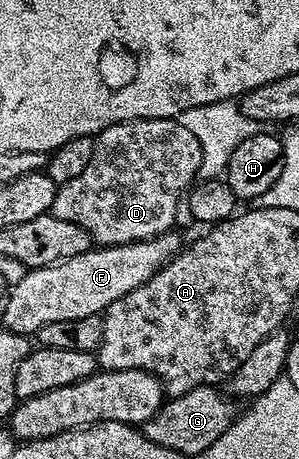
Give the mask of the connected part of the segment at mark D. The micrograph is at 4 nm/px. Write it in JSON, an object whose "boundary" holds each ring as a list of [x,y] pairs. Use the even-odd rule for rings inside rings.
{"boundary":[[[176,118],[132,119],[126,123],[113,123],[107,129],[103,129],[101,134],[94,138],[94,155],[87,162],[87,167],[83,169],[83,173],[58,186],[51,213],[63,221],[73,221],[75,225],[79,225],[89,234],[90,240],[92,240],[94,244],[103,247],[114,247],[115,245],[123,245],[124,243],[134,243],[135,241],[143,241],[144,239],[155,237],[156,235],[162,235],[162,233],[170,230],[170,228],[174,226],[173,222],[178,222],[177,206],[183,202],[183,196],[197,179],[197,170],[199,169],[200,160],[201,150],[199,149],[199,141],[195,141],[195,136],[192,135],[191,129],[183,129],[183,125],[179,125]]]}

